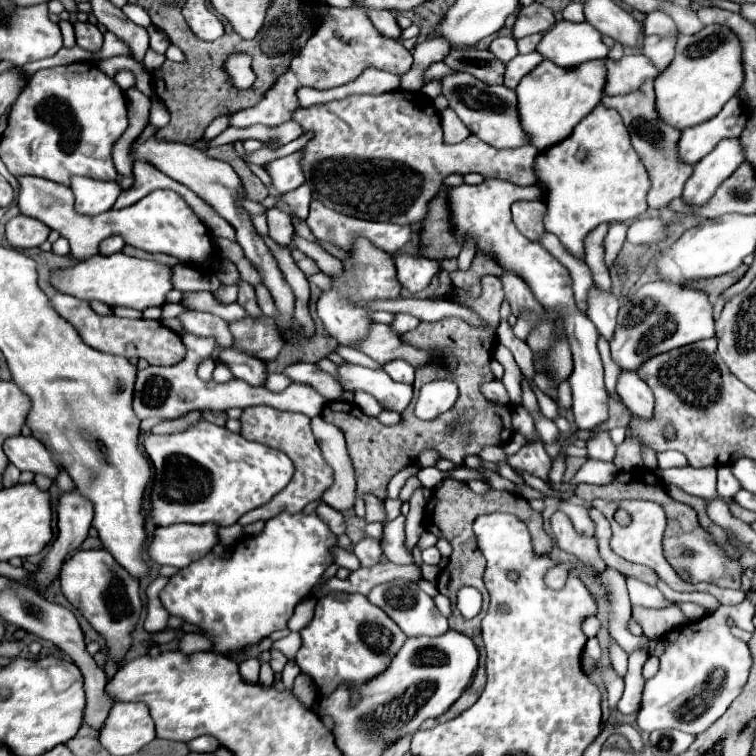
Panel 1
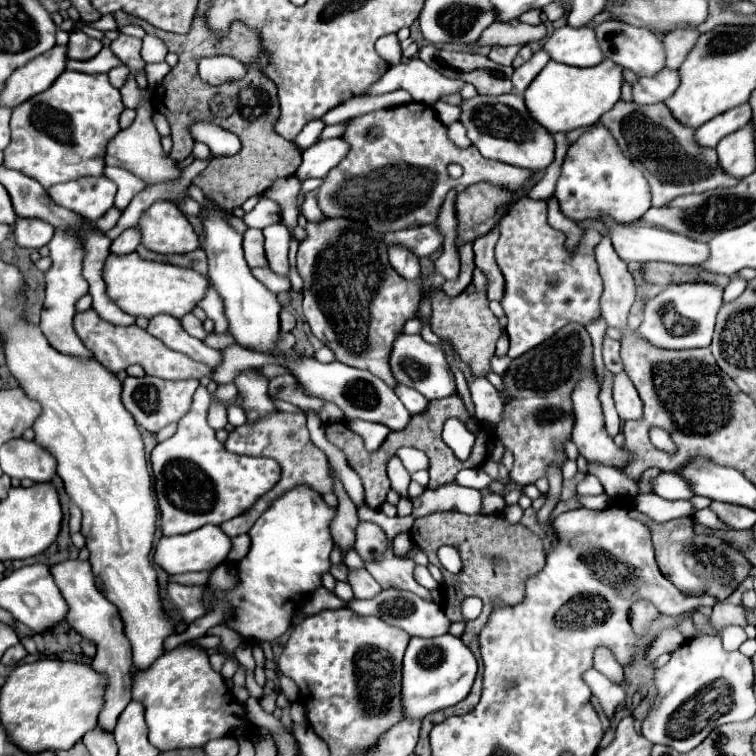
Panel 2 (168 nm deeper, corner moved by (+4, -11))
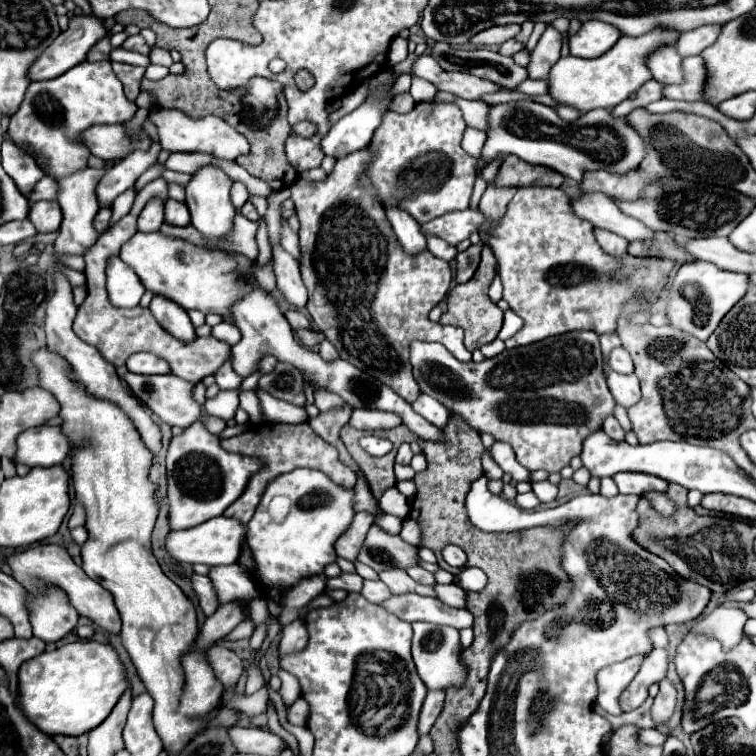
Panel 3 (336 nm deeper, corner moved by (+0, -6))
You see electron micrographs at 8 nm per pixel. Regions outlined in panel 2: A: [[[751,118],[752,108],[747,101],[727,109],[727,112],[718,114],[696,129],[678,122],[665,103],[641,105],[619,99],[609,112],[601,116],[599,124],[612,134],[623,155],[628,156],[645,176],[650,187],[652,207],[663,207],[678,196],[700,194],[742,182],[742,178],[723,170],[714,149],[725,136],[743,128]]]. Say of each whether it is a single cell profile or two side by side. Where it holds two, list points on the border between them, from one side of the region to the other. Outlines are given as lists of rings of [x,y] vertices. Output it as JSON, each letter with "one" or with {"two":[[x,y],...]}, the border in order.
{"A":{"two":[[696,129],[694,139],[699,144],[713,149]]}}

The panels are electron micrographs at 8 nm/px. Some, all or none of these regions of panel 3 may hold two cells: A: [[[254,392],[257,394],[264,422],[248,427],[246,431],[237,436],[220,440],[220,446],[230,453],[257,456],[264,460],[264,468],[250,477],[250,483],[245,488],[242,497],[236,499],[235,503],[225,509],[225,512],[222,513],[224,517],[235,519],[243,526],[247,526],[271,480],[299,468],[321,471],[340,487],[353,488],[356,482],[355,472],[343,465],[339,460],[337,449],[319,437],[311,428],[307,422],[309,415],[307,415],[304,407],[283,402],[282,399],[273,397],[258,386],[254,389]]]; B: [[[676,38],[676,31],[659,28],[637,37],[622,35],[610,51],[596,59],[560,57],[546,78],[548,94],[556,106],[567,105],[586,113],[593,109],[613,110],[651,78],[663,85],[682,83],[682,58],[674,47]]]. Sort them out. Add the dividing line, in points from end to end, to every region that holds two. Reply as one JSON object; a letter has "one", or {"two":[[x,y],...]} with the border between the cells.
{"A":{"two":[[306,421],[297,423],[264,422]]},"B":{"two":[[673,44],[669,43],[658,46],[645,58],[646,68],[652,77]]}}

